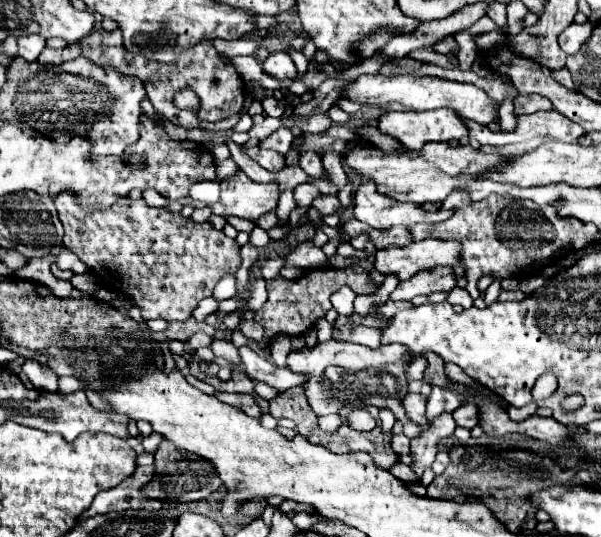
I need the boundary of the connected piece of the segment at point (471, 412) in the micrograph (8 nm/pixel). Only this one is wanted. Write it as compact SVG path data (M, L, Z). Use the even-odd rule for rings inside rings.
M465 404L463 408L457 408L455 412L453 412L453 416L455 416L455 422L457 422L457 426L463 426L463 428L473 428L473 426L477 426L479 424L479 408L477 406L473 406L473 404Z

